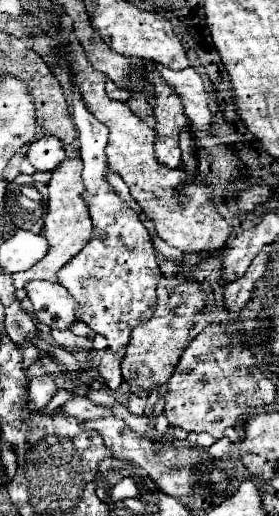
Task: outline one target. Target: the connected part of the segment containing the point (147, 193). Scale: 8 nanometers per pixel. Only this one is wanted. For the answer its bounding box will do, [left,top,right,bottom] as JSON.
[70,39,234,257]

